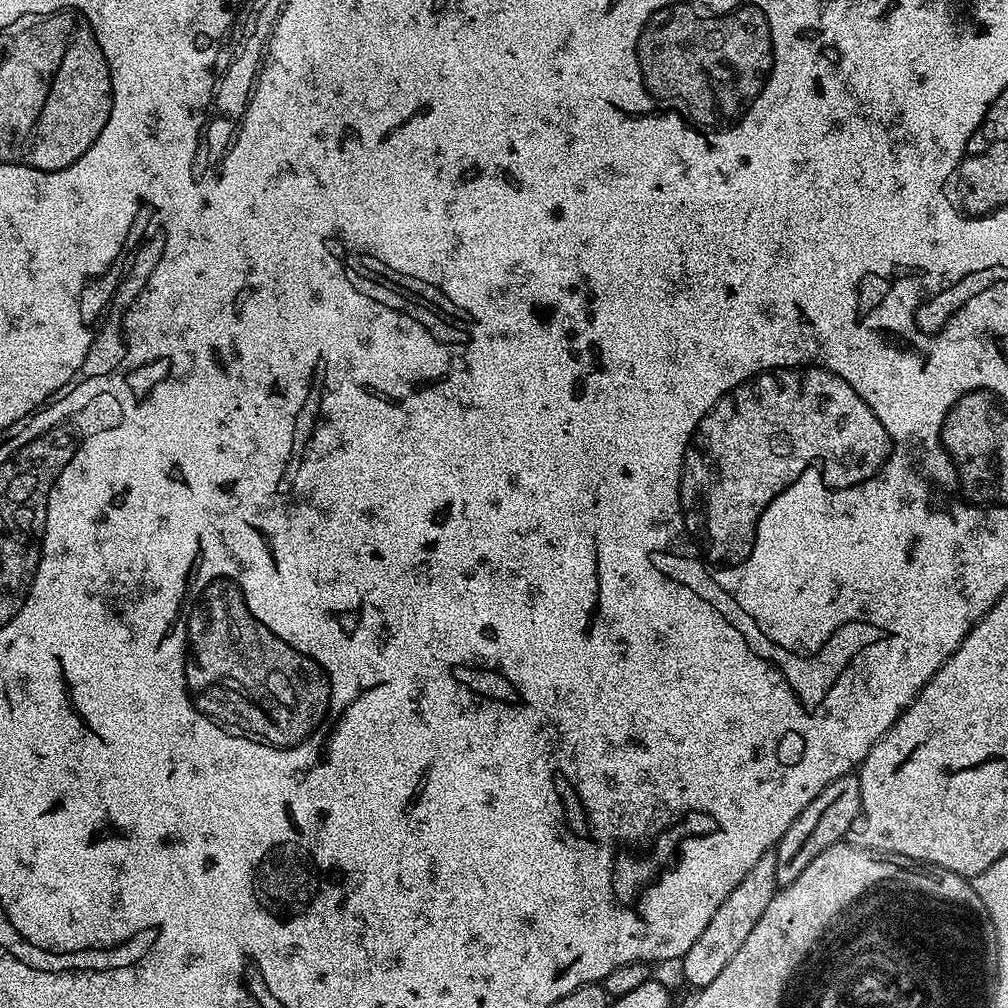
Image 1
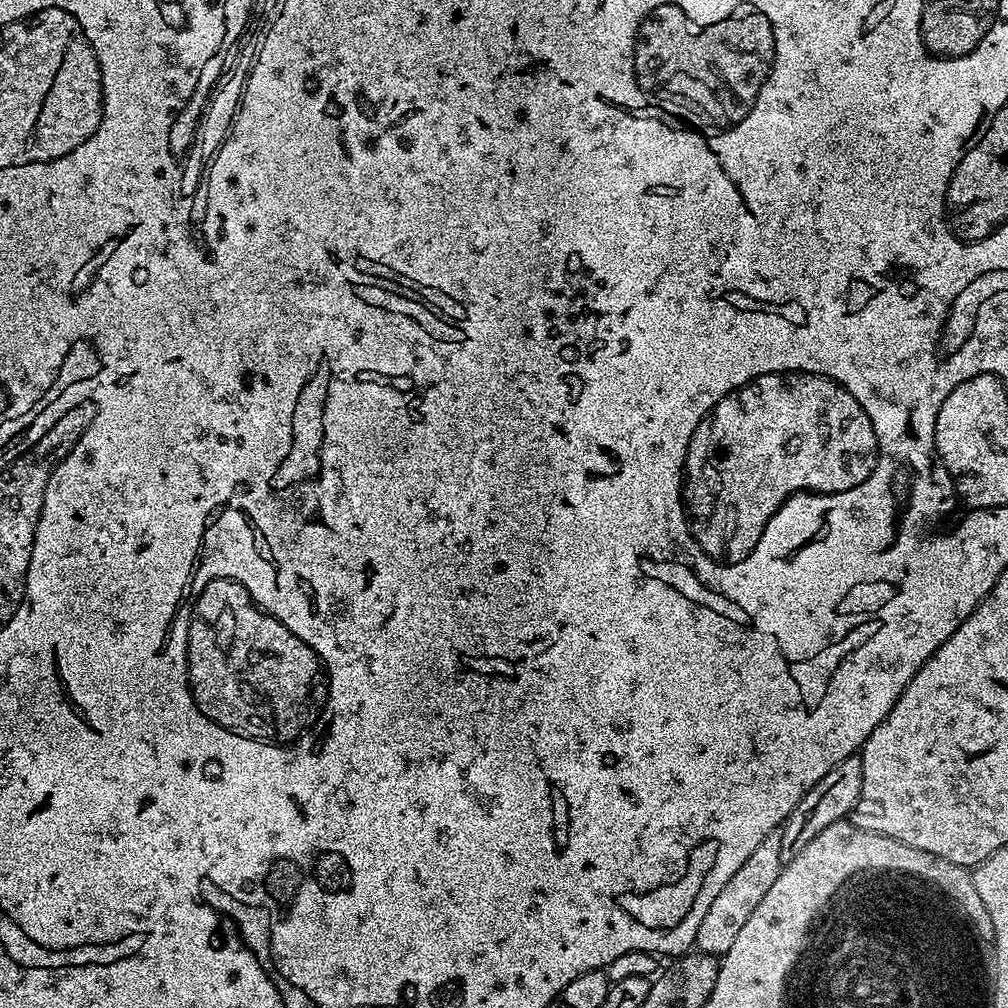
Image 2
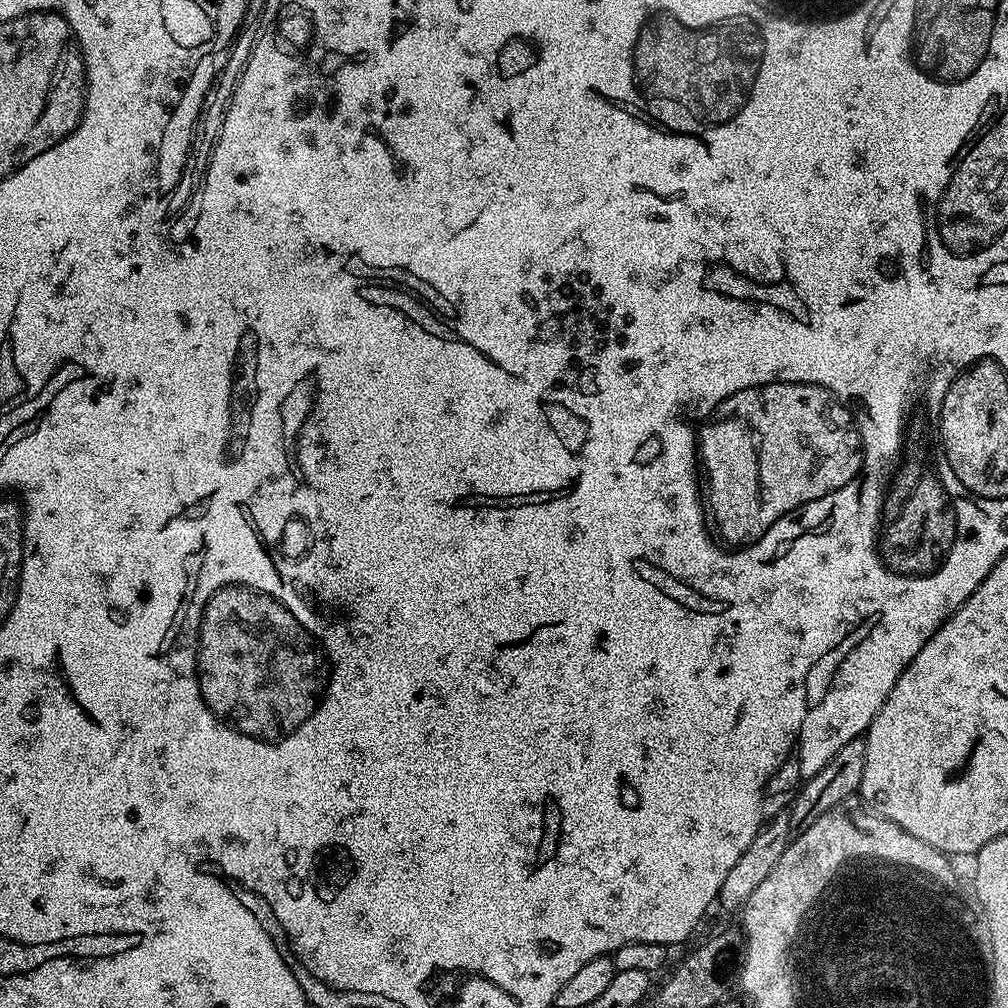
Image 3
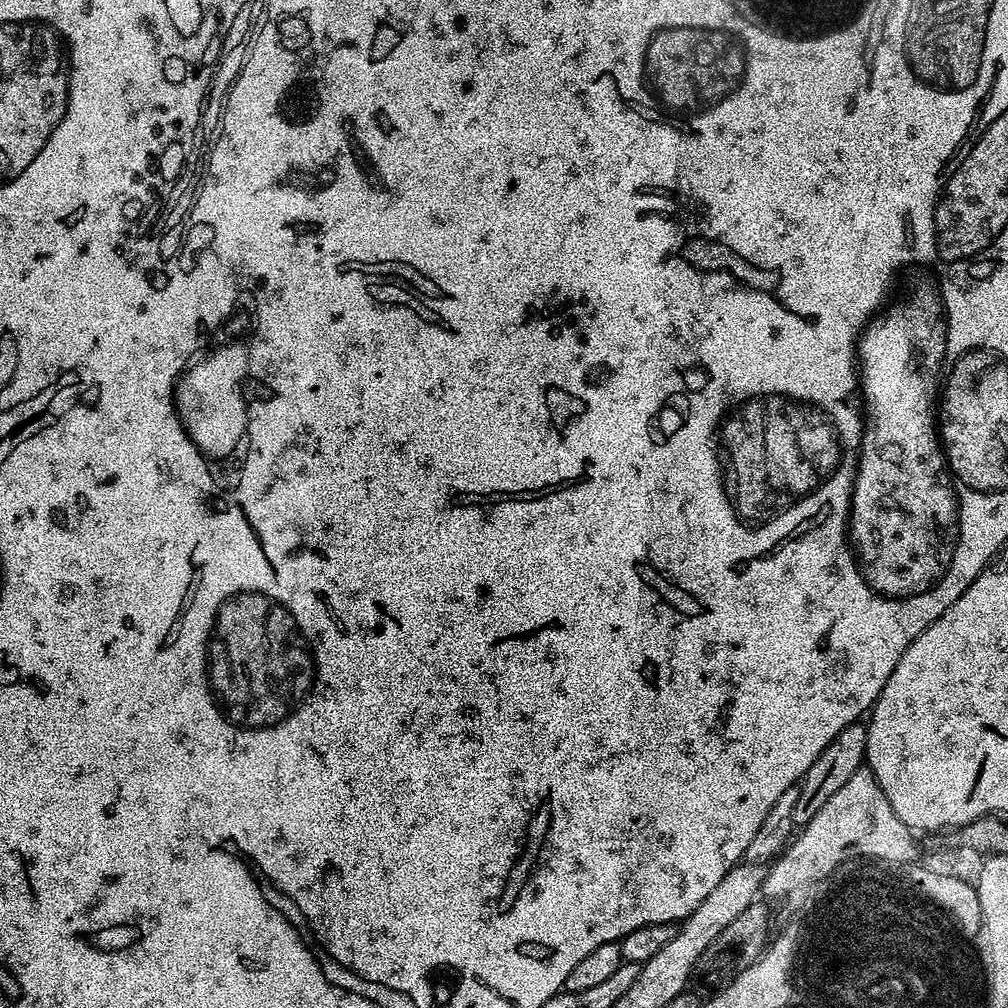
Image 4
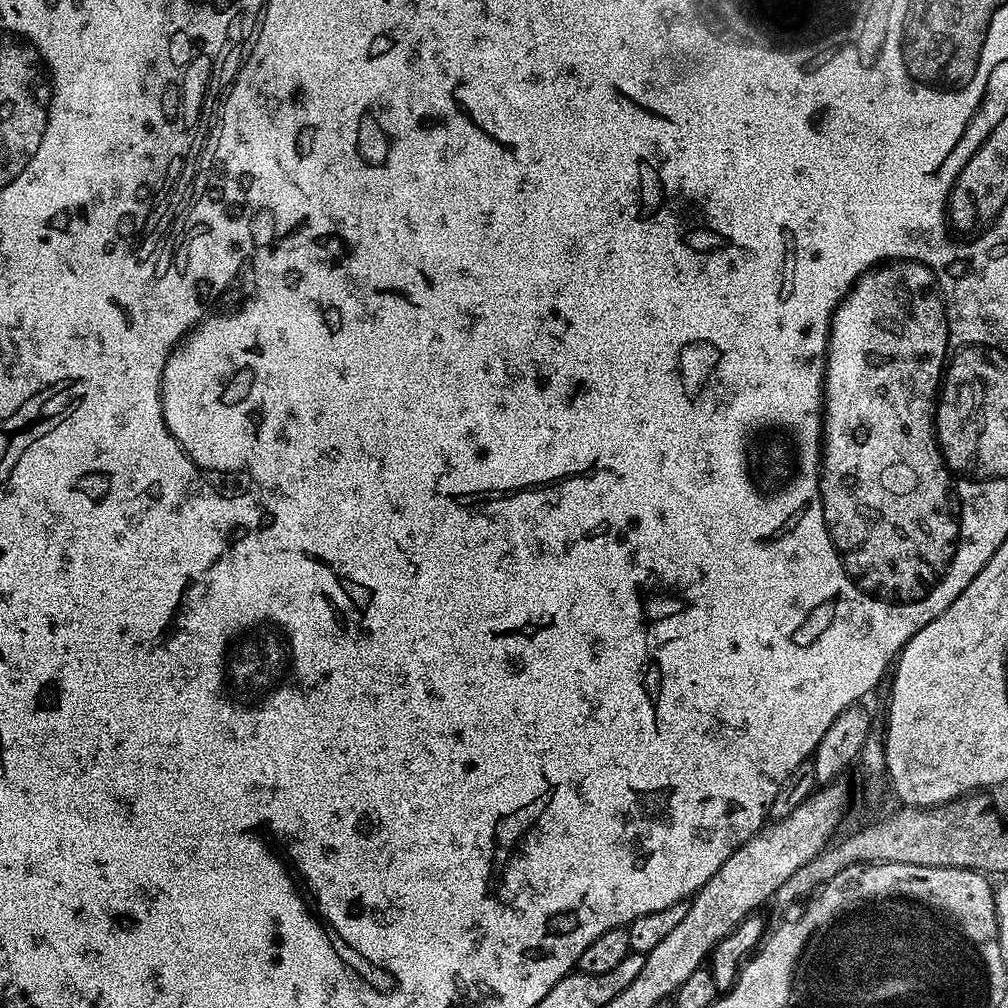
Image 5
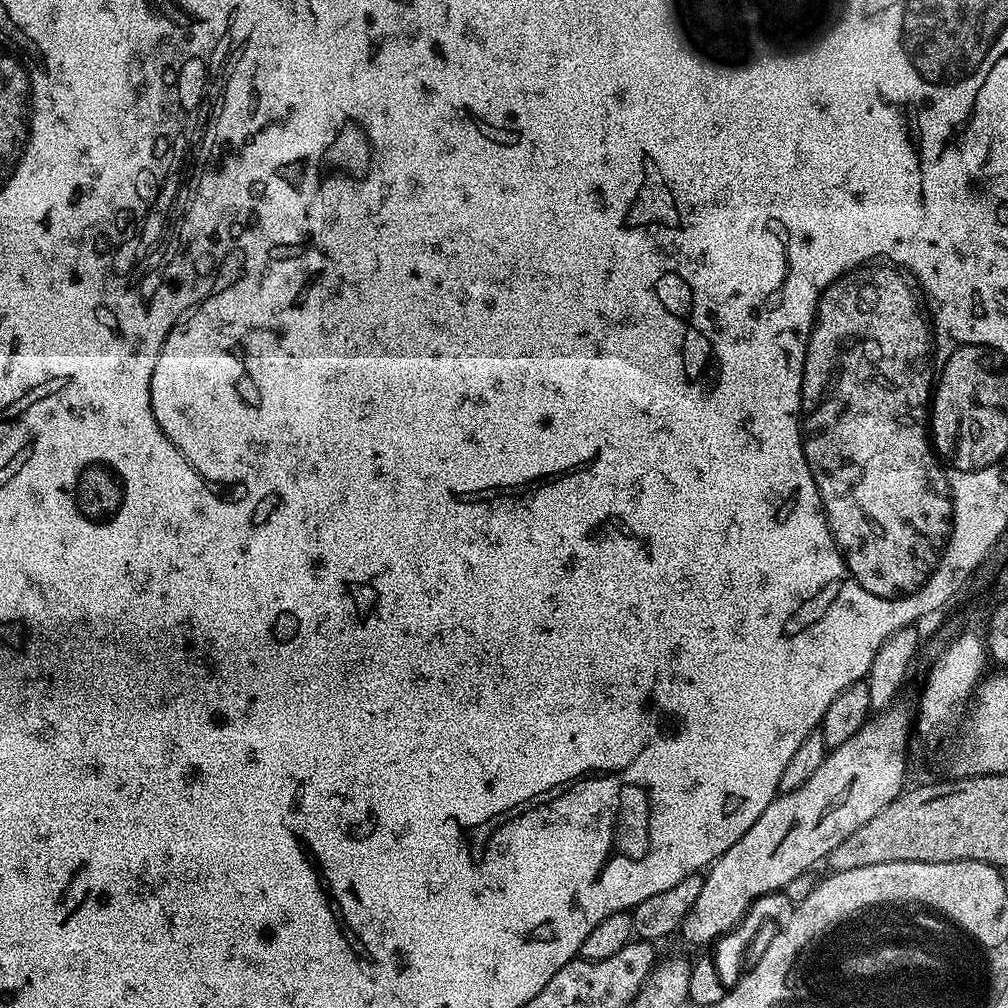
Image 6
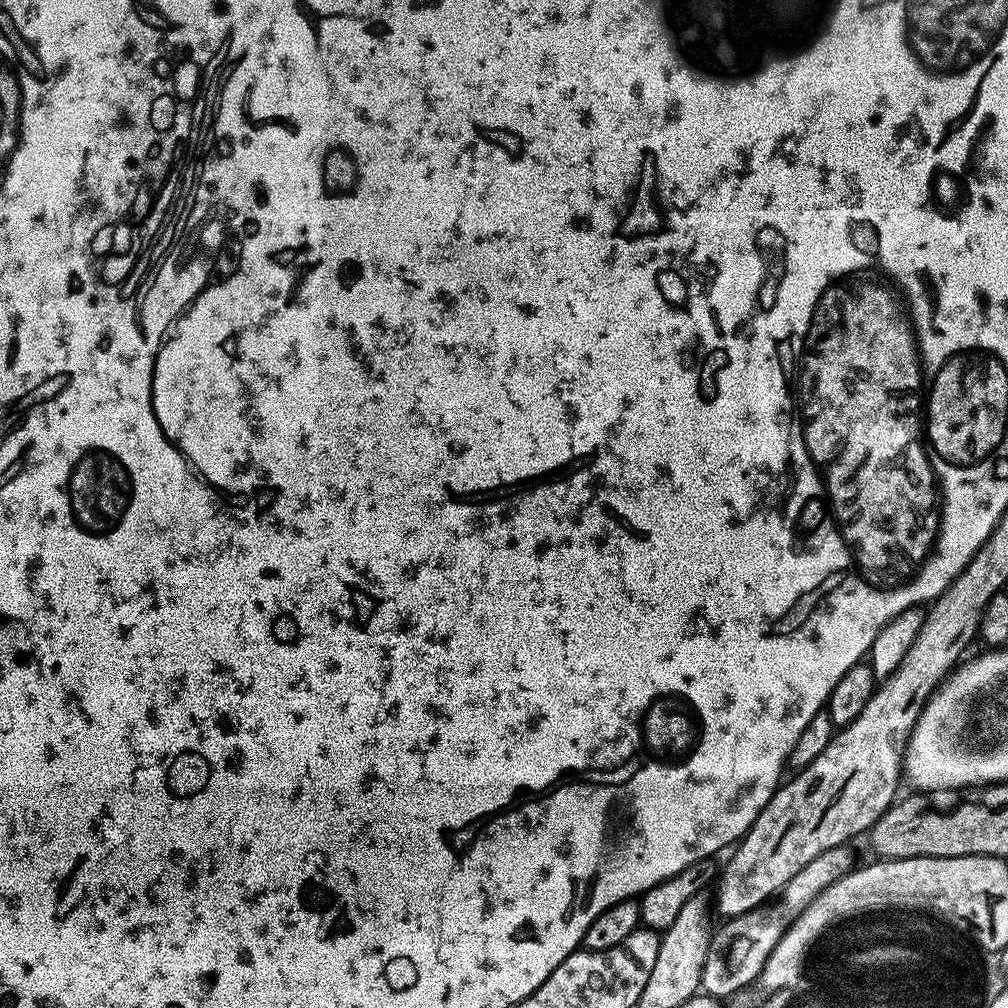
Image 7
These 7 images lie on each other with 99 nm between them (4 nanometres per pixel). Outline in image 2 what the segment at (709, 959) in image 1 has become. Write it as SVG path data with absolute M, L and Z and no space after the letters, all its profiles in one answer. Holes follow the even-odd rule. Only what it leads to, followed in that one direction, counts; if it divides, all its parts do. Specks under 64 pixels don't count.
M779 831L771 832L769 836L762 838L762 843L755 848L754 854L750 854L750 858L742 862L742 867L734 873L734 878L730 878L730 882L722 886L722 894L718 894L718 898L714 898L713 904L710 905L710 910L706 910L702 926L698 926L695 947L705 956L723 957L733 945L739 930L746 925L750 914L757 909L758 902L765 897L770 886L778 882L778 874L783 868L782 838Z

